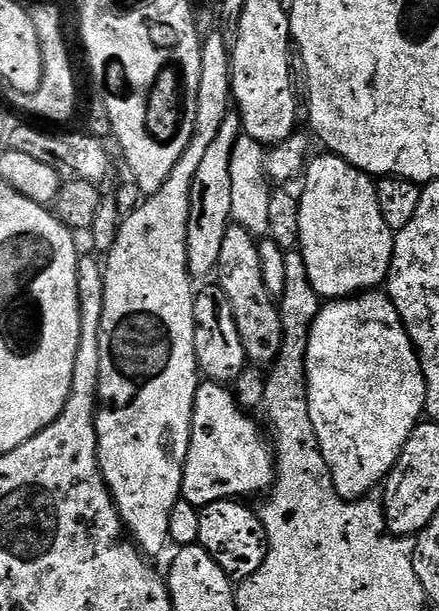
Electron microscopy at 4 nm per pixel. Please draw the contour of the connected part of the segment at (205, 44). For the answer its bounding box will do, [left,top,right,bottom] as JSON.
[96,33,234,555]

